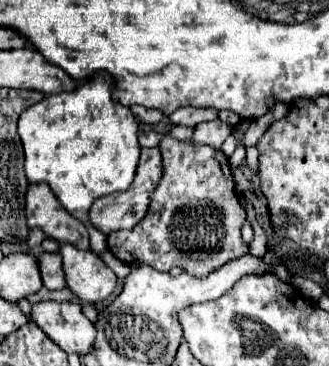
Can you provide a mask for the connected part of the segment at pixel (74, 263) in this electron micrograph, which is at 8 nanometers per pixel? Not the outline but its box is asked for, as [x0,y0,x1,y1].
[61,243,117,303]

